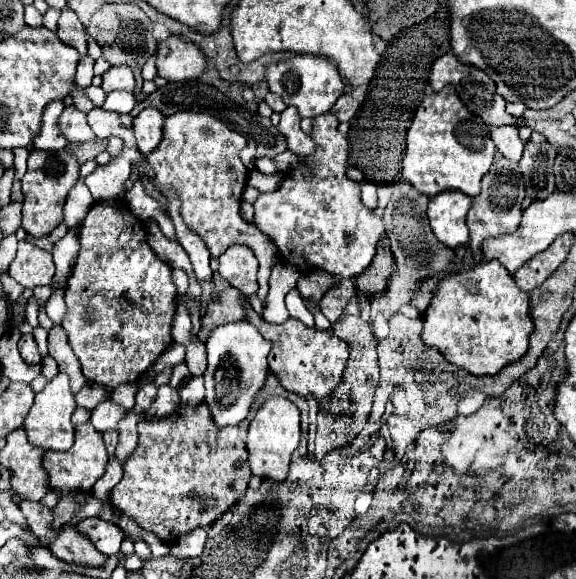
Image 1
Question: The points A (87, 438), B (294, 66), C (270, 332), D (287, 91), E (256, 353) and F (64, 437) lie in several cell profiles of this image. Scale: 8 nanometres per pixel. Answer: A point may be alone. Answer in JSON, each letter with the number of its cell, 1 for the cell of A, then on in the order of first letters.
{"A":1,"B":2,"C":3,"D":2,"E":4,"F":5}

